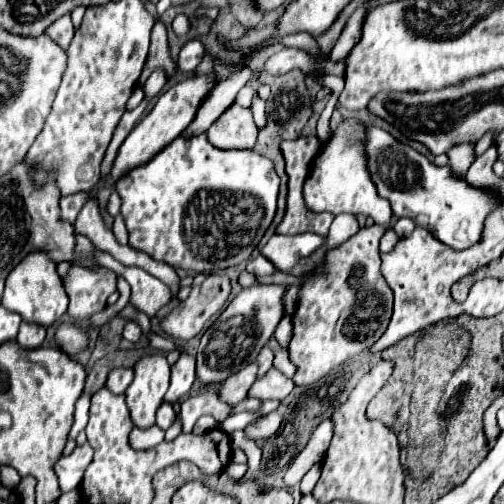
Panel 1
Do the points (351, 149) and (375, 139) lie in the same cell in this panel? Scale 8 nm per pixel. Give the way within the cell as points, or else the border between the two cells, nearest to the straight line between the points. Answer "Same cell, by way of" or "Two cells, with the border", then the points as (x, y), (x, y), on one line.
Two cells, with the border (365, 124), (363, 151), (367, 158), (366, 168), (372, 182), (376, 185), (377, 195), (389, 202), (389, 207), (392, 209), (392, 214), (395, 218)

